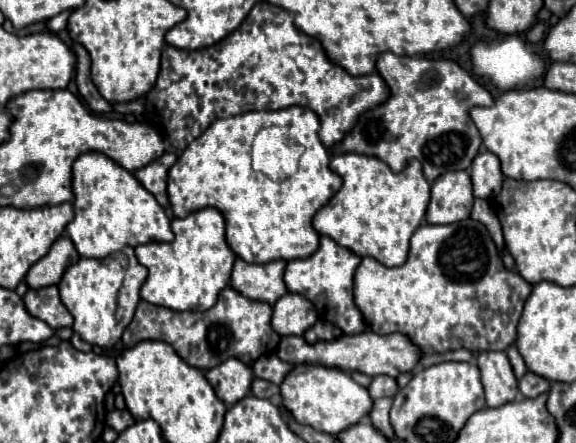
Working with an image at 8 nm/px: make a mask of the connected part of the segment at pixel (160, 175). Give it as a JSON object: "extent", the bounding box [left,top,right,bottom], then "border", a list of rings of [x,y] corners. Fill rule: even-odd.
{"extent":[133,153,177,209],"border":[[[163,153],[161,159],[155,159],[153,163],[137,169],[133,175],[137,177],[137,181],[149,191],[153,193],[153,197],[157,199],[157,203],[165,209],[169,209],[169,199],[167,199],[167,193],[165,193],[165,179],[167,179],[167,173],[171,163],[175,163],[177,155],[175,153]]]}

